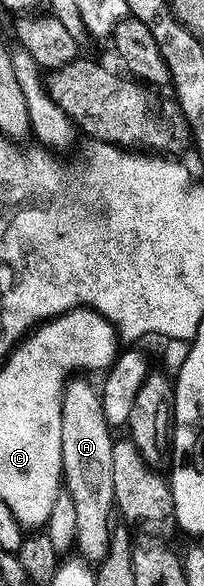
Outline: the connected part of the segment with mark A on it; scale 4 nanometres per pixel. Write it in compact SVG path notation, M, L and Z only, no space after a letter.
M71 379L65 385L62 393L62 433L64 434L64 462L62 463L62 475L64 477L65 491L70 492L72 501L76 504L77 523L76 530L78 531L76 548L83 560L89 562L91 565L97 566L102 563L102 559L108 554L110 549L110 533L112 531L112 523L110 519L115 519L116 505L114 503L114 487L112 486L112 454L114 453L114 445L116 443L115 433L112 431L109 422L106 420L106 415L102 409L102 397L97 387L93 388L86 380Z

